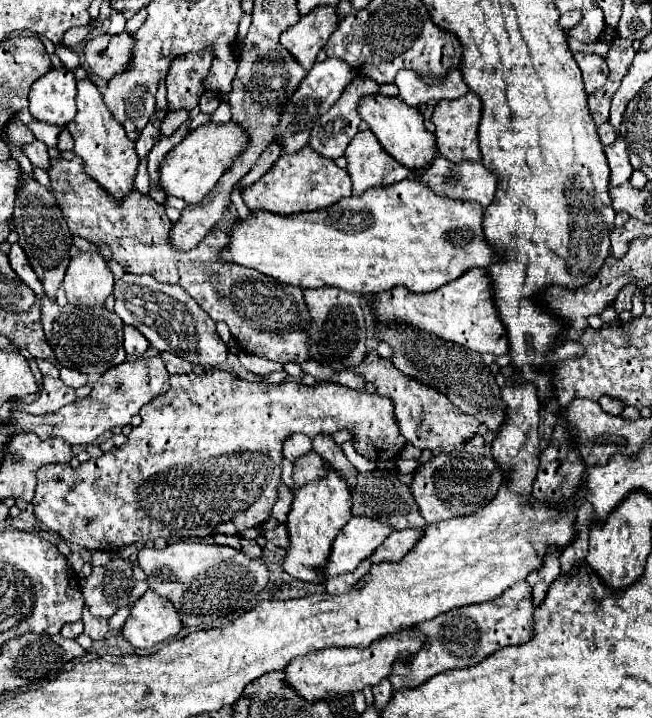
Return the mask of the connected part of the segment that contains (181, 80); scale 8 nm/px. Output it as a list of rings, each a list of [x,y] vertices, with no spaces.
[[[205,48],[203,52],[185,54],[183,58],[173,60],[165,80],[169,112],[193,110],[199,104],[199,98],[205,92],[203,80],[211,70],[213,58],[213,48]]]

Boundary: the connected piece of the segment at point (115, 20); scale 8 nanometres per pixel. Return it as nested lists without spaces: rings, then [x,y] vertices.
[[[113,10],[109,20],[110,26],[108,28],[107,33],[110,35],[121,33],[125,29],[125,26],[127,24],[127,20],[123,16],[123,14],[115,10]]]

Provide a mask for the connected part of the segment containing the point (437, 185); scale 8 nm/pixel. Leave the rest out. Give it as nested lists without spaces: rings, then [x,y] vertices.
[[[441,156],[421,174],[421,182],[439,196],[449,196],[457,200],[475,200],[487,208],[495,198],[497,178],[483,164],[461,162],[453,164]]]

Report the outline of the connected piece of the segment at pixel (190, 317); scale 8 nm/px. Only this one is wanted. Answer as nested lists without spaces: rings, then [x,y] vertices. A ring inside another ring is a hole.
[[[125,274],[123,280],[115,282],[113,294],[115,314],[125,324],[135,326],[151,342],[153,348],[181,356],[187,362],[201,366],[221,366],[227,360],[227,348],[215,332],[215,322],[181,286],[161,284],[147,274]]]

